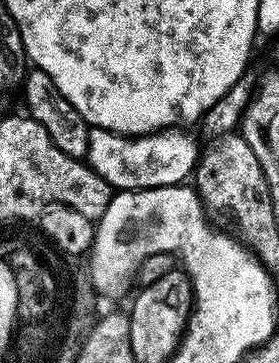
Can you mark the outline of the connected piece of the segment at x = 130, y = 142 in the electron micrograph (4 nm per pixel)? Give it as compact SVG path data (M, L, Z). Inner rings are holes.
M174 126L172 128L165 128L162 132L148 132L145 136L120 136L117 132L108 132L106 128L94 128L90 127L88 129L88 140L86 142L86 152L84 155L84 159L87 161L90 168L93 169L94 172L98 172L101 177L109 184L110 189L120 190L122 192L138 192L139 190L143 190L144 188L166 188L167 186L171 186L172 184L179 184L189 179L194 175L197 161L199 159L199 144L197 148L197 140L192 136L189 132L184 132L184 127Z

